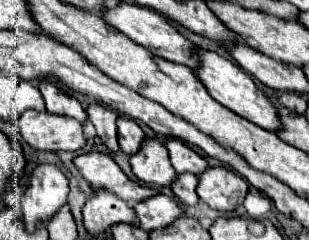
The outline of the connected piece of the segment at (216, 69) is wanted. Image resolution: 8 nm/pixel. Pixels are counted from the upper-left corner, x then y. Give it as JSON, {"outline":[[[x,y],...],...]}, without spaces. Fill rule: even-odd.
{"outline":[[[198,49],[198,55],[200,55],[200,69],[196,69],[196,75],[200,77],[200,81],[206,85],[208,93],[218,101],[222,103],[224,107],[228,107],[230,111],[234,111],[236,115],[252,121],[254,125],[266,129],[266,131],[272,131],[272,133],[278,133],[282,129],[282,123],[280,123],[280,117],[278,117],[278,109],[274,107],[274,103],[254,85],[252,77],[248,73],[244,73],[236,63],[232,63],[230,59],[226,57],[220,57],[218,53],[212,53],[212,51],[204,51],[204,49]]]}

